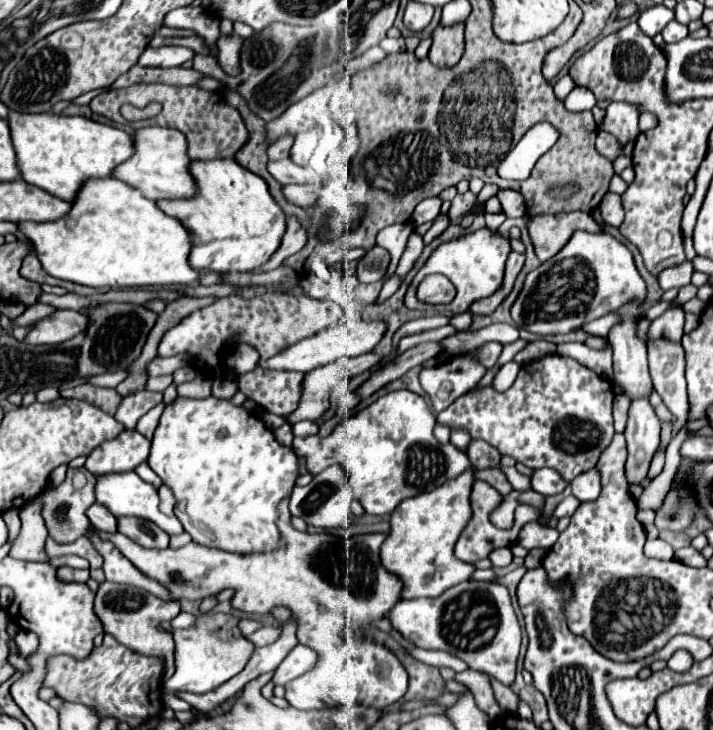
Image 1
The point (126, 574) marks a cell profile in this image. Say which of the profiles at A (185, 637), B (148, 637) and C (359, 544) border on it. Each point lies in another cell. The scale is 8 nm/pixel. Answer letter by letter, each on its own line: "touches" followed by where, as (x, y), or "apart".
A: apart
B: touches (138, 588)
C: touches (134, 565)

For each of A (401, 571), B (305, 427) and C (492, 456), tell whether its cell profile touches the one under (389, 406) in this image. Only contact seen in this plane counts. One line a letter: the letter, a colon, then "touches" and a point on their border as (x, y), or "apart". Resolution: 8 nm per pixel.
A: touches (430, 490)
B: touches (305, 436)
C: touches (469, 460)

